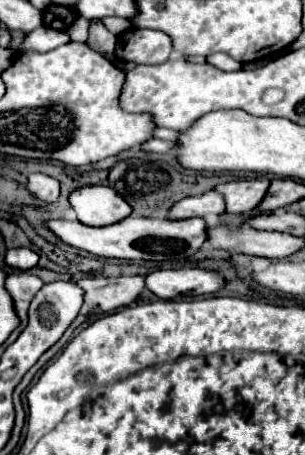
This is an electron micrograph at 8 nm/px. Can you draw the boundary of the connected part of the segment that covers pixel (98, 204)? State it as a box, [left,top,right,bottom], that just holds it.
[70,185,132,227]

